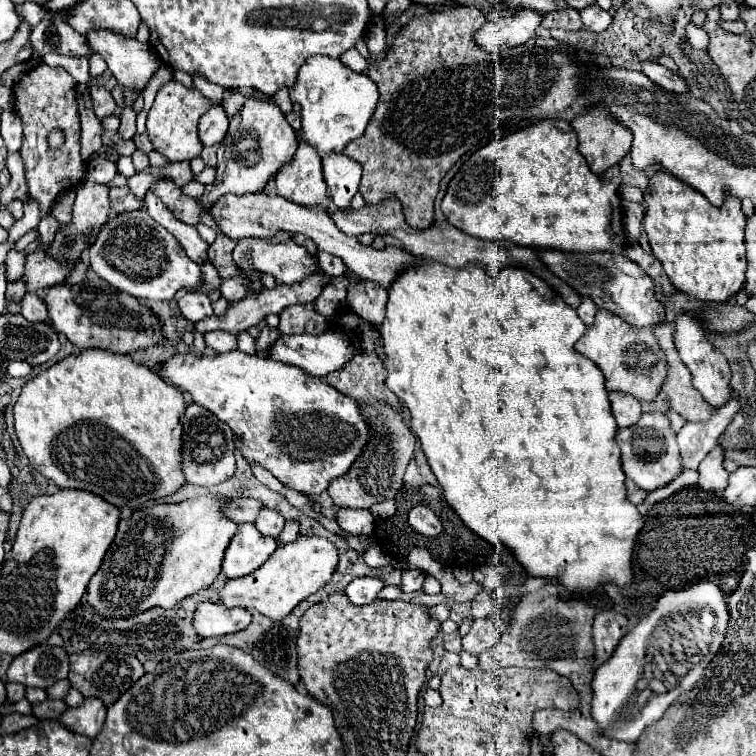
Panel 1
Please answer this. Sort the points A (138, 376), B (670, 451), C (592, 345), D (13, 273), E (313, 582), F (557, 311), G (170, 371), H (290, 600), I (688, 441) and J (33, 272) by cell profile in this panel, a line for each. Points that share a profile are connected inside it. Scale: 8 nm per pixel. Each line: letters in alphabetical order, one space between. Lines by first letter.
A
B
C
D
E H
F
G
I
J

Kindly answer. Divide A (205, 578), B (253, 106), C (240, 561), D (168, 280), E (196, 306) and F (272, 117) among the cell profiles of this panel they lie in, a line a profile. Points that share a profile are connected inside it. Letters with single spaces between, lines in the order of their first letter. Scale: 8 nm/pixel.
A
B F
C
D
E

